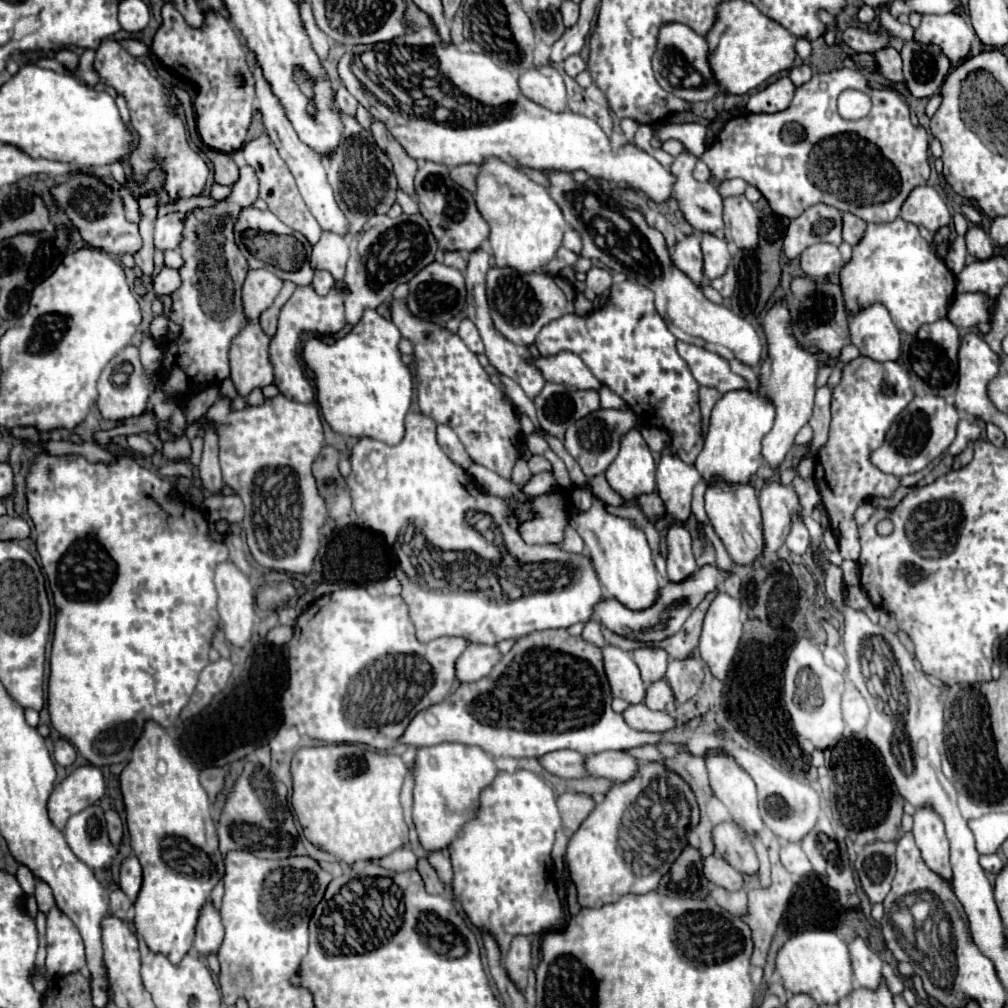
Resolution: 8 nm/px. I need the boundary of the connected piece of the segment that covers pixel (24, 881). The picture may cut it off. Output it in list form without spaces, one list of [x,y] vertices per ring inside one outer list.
[[[20,864],[18,866],[16,877],[23,888],[25,896],[32,896],[35,892],[35,881],[30,870]]]

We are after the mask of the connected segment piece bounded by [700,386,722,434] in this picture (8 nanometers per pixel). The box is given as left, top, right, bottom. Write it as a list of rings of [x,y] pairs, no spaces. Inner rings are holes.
[[[702,386],[700,388],[700,408],[702,408],[702,432],[706,434],[708,428],[708,420],[710,420],[710,412],[714,408],[714,404],[722,398],[722,394],[716,388],[710,386]]]

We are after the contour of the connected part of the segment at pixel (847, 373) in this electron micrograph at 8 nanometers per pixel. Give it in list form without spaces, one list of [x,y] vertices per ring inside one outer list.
[[[858,356],[844,366],[842,382],[832,394],[832,424],[828,442],[818,450],[814,464],[814,480],[820,486],[820,498],[830,518],[830,528],[838,540],[842,558],[858,560],[858,524],[854,512],[874,496],[892,498],[900,486],[900,478],[880,472],[870,462],[870,452],[880,448],[886,432],[896,416],[914,398],[914,386],[910,376],[900,368],[900,362],[874,362]]]

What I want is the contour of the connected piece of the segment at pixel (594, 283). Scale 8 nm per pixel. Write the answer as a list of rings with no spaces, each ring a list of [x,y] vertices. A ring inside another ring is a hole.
[[[592,268],[586,274],[586,286],[594,294],[606,294],[608,288],[612,286],[612,274],[608,270],[604,270],[604,268]]]

